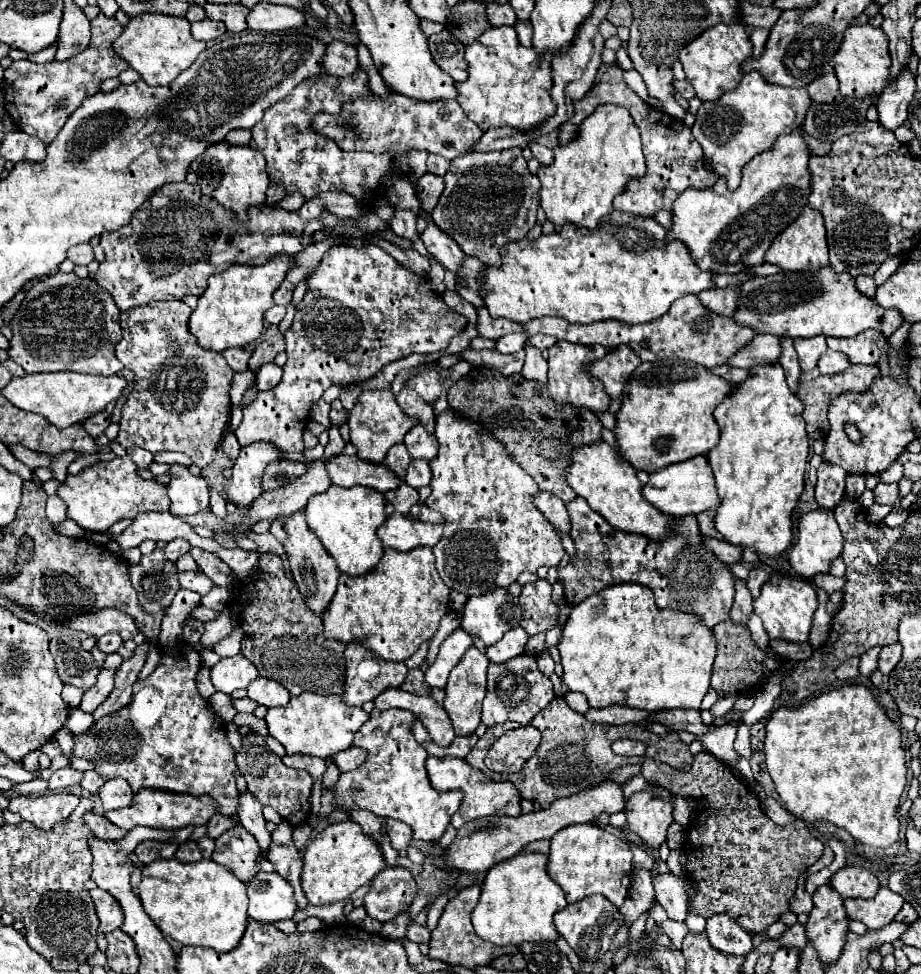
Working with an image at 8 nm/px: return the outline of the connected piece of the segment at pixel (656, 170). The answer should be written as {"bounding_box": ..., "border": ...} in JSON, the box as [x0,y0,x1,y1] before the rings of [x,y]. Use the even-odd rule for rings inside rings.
{"bounding_box":[560,65,718,217],"border":[[[610,65],[600,83],[596,83],[584,99],[576,101],[576,113],[574,117],[560,127],[560,143],[568,143],[572,137],[576,137],[578,125],[602,103],[612,103],[612,105],[622,105],[630,111],[636,127],[640,129],[642,135],[642,149],[646,155],[646,175],[634,183],[628,185],[624,193],[620,193],[614,199],[614,209],[616,211],[626,211],[642,217],[652,217],[660,209],[672,209],[672,203],[678,199],[682,191],[688,187],[694,189],[708,189],[718,181],[718,173],[712,173],[704,165],[704,153],[700,149],[700,143],[692,137],[690,127],[686,127],[682,121],[666,115],[660,109],[650,107],[646,101],[642,101],[624,81],[622,69],[618,65]]]}

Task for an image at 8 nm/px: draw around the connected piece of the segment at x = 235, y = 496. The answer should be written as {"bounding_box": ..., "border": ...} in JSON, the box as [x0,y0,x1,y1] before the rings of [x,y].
{"bounding_box":[226,443,280,507],"border":[[[252,443],[240,449],[232,477],[226,481],[226,493],[238,507],[250,505],[262,495],[262,473],[268,463],[278,459],[280,449],[270,443]]]}

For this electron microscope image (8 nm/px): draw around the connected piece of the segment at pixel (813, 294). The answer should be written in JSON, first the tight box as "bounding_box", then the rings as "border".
{"bounding_box":[734,267,904,337],"border":[[[832,267],[800,273],[780,271],[772,277],[746,281],[734,319],[744,327],[776,337],[856,337],[866,329],[876,329],[890,337],[904,321],[896,309],[884,309],[874,299],[862,295],[850,273],[836,273]]]}

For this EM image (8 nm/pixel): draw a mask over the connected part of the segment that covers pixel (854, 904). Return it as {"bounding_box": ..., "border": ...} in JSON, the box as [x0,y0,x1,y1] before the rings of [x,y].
{"bounding_box":[844,887,902,929],"border":[[[880,887],[872,899],[844,899],[844,907],[850,919],[862,921],[868,929],[882,929],[894,921],[896,913],[902,909],[902,895]]]}

